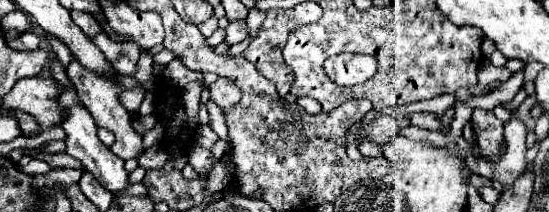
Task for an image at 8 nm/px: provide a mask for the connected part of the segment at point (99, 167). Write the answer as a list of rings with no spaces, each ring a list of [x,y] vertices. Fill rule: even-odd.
[[[53,58],[53,66],[51,66],[51,72],[53,72],[53,78],[67,86],[67,90],[61,94],[61,106],[67,110],[67,120],[63,122],[63,130],[67,134],[65,138],[65,144],[67,144],[67,154],[71,154],[73,158],[77,158],[81,164],[83,164],[83,170],[91,172],[95,176],[95,180],[105,188],[109,190],[111,194],[119,194],[121,190],[125,190],[129,186],[129,172],[125,170],[123,166],[123,160],[119,156],[115,156],[99,138],[97,138],[97,126],[93,122],[93,116],[85,110],[85,106],[79,102],[77,94],[75,94],[75,88],[73,84],[69,82],[65,70],[61,68],[61,64],[57,62],[57,58]]]

